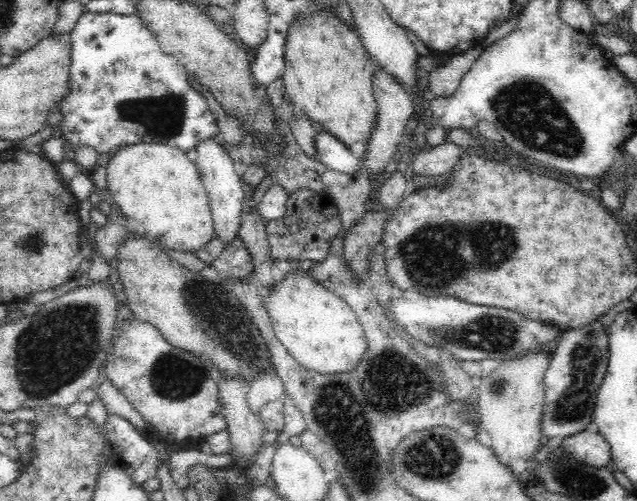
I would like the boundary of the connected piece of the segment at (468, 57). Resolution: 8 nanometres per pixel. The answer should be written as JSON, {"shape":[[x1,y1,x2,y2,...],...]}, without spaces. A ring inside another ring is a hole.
{"shape":[[481,44,476,45,463,55,454,55,448,64,444,64,430,73,428,86,432,94,437,98,452,96,460,86,462,77,479,58,483,49]]}

